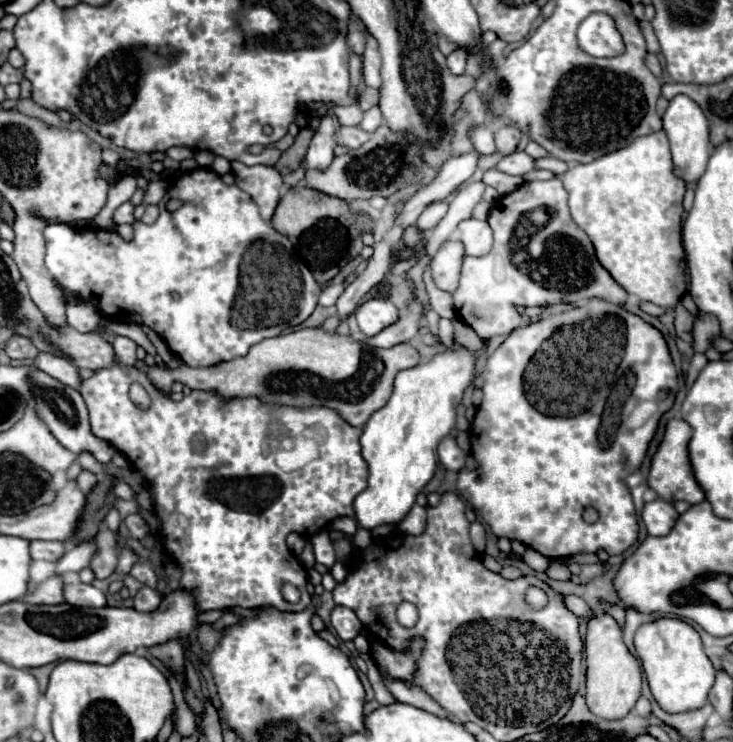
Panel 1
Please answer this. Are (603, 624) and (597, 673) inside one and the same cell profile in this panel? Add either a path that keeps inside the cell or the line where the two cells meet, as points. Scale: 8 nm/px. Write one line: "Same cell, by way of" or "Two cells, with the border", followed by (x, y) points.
Same cell, by way of (600, 649)

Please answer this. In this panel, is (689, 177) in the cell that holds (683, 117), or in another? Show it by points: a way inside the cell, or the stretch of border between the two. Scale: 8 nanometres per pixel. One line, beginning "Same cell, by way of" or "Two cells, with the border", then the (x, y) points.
Same cell, by way of (699, 150)

